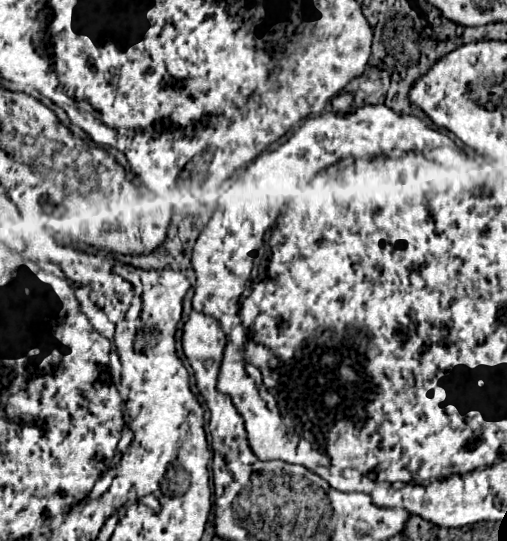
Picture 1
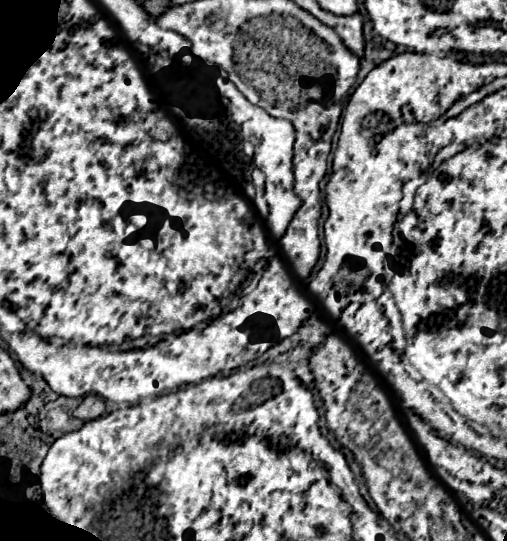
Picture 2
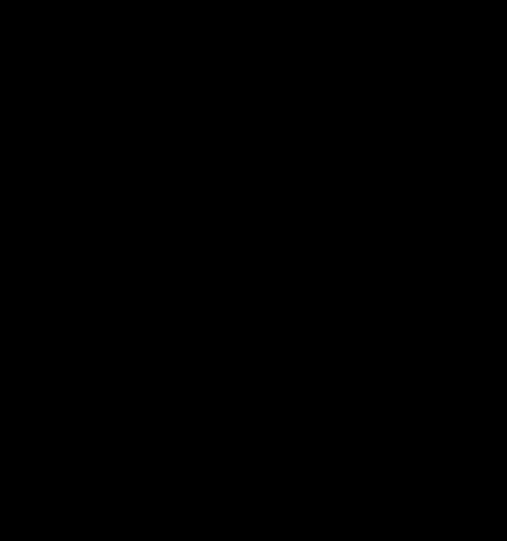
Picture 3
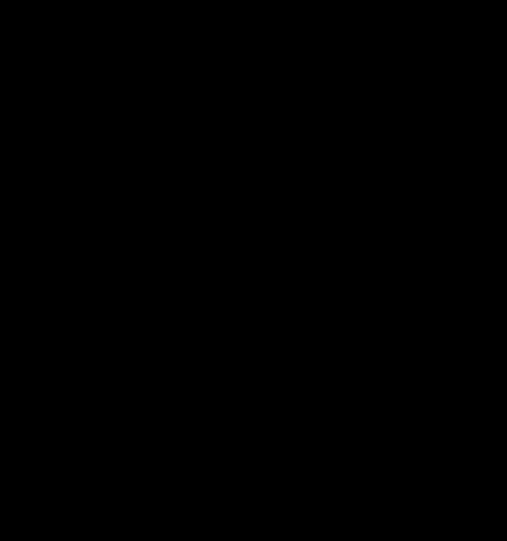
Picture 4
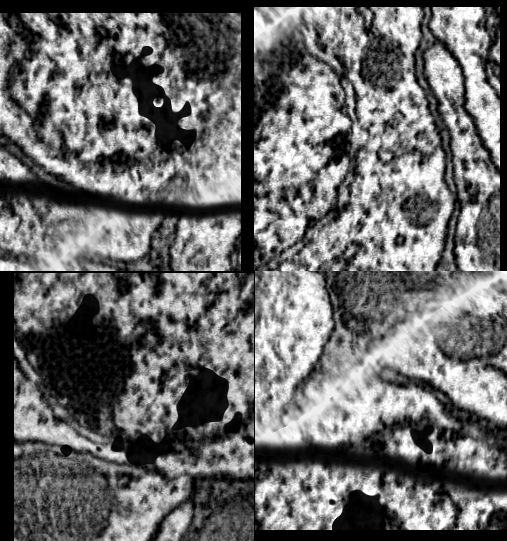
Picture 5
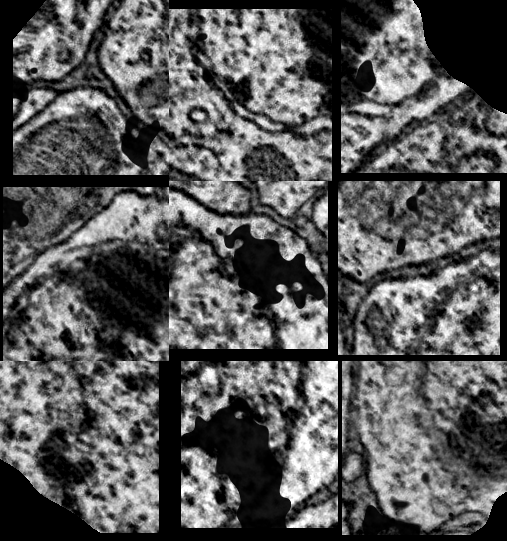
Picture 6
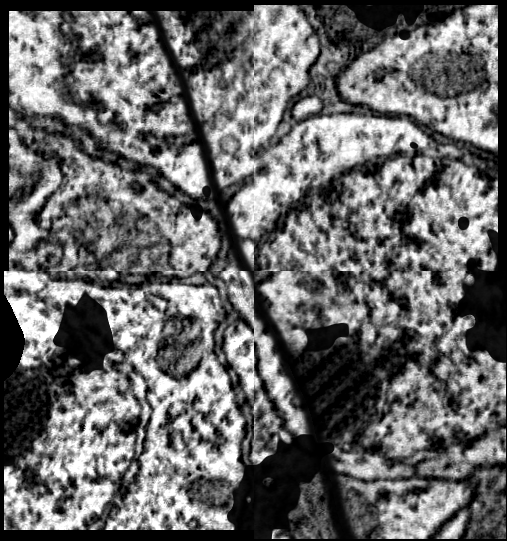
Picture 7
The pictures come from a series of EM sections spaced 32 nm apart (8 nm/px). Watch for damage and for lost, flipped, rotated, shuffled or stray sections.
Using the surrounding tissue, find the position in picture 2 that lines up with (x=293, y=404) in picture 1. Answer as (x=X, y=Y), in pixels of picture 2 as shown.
(x=238, y=161)

